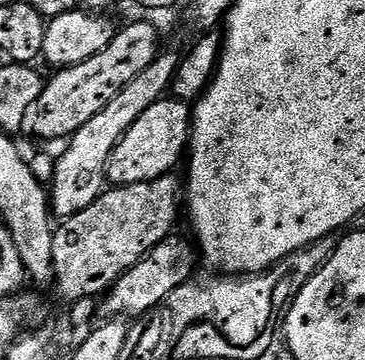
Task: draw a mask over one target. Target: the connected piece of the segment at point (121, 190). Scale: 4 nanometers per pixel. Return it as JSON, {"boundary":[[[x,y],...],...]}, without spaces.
{"boundary":[[[169,173],[145,184],[104,189],[89,208],[62,219],[53,240],[54,285],[59,286],[68,303],[74,304],[78,298],[95,298],[110,290],[125,271],[169,237],[179,210],[181,214],[181,182],[175,177]]]}

